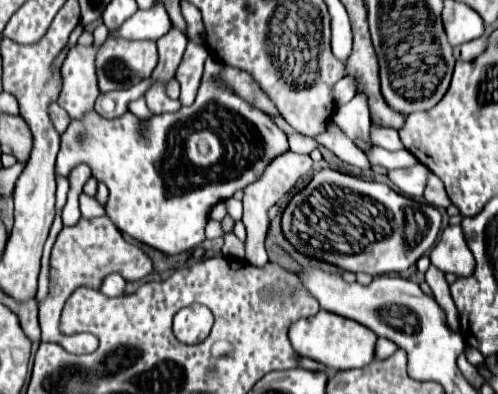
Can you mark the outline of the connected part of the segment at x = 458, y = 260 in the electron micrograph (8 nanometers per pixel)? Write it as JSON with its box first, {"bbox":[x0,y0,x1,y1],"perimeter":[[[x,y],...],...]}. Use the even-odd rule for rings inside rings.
{"bbox":[429,226,475,276],"perimeter":[[[447,226],[429,258],[441,272],[451,272],[457,276],[469,276],[475,266],[475,258],[467,246],[461,226]]]}

